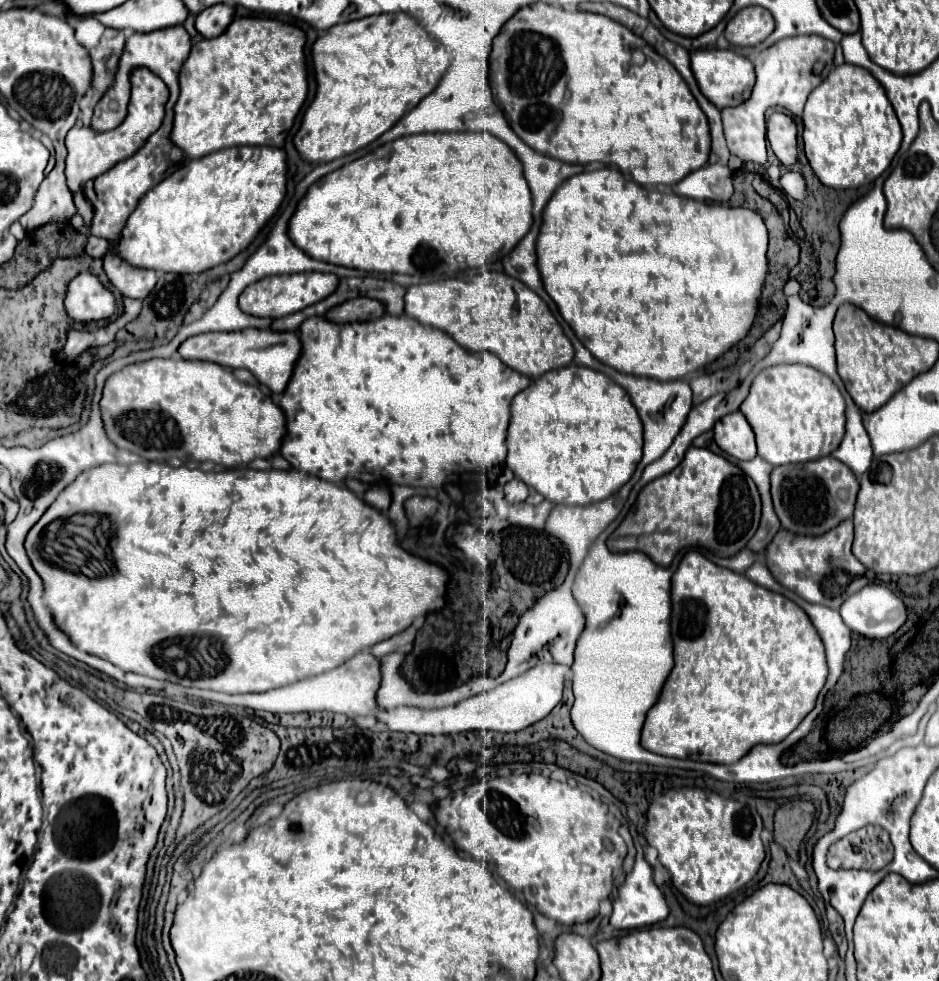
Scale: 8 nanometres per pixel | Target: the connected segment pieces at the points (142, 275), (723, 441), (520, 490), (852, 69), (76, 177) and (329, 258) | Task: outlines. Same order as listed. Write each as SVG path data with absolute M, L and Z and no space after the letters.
M112 256L112 260L104 260L104 272L124 296L140 300L148 296L148 292L154 288L158 280L158 274L154 270L132 268L126 262L116 260L116 256Z
M732 412L716 422L714 440L726 454L738 460L752 460L756 456L754 432L740 412Z
M510 480L506 486L504 486L504 500L510 502L510 504L516 504L516 502L524 502L528 496L528 486L520 480Z
M836 66L808 96L804 114L804 152L828 188L860 188L872 184L892 162L902 142L902 128L882 84L862 66Z
M136 68L136 72L132 72L132 96L128 104L128 116L118 128L98 134L82 126L82 128L72 128L65 137L67 149L65 176L68 188L72 192L78 192L84 188L88 180L100 176L104 170L112 168L116 162L124 160L126 156L132 156L148 140L148 136L158 130L164 118L166 100L168 100L166 84L154 72L148 72L148 68Z
M490 132L412 134L314 182L288 222L290 240L314 260L364 272L442 276L504 258L532 224L532 200L516 154Z

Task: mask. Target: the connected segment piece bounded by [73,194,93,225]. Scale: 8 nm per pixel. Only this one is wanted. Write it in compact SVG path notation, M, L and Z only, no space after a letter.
M73 194L74 203L77 206L77 213L82 216L84 223L89 225L93 218L93 208L91 203L86 199L86 197L82 197L82 195Z

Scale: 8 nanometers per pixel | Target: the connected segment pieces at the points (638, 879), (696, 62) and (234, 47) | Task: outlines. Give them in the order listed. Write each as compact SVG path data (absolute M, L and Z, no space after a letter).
M640 852L636 854L636 862L634 862L632 872L626 874L624 882L618 886L618 896L612 900L612 906L614 906L614 910L610 916L610 924L618 930L650 926L650 924L656 924L668 916L666 900L664 900L660 888L652 882L652 868L650 868L650 864L646 864L646 860Z
M706 48L706 50L696 50L690 54L690 64L692 64L692 72L694 78L702 90L702 94L718 108L726 108L726 106L738 106L744 100L748 100L748 96L752 94L756 76L754 76L754 66L748 58L738 56L734 50L718 50L718 48Z
M246 16L236 18L224 34L196 42L180 70L180 96L174 106L174 126L170 132L172 144L190 160L230 146L280 148L308 92L304 40L304 32L296 26L274 18Z

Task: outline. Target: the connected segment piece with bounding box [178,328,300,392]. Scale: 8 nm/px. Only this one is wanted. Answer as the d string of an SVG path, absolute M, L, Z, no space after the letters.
M240 330L240 332L210 332L198 334L180 344L178 354L184 360L208 360L226 368L246 368L260 384L268 386L270 392L284 392L294 362L300 354L300 340L294 332L272 332L272 330Z

